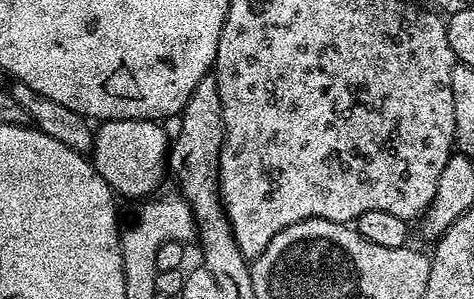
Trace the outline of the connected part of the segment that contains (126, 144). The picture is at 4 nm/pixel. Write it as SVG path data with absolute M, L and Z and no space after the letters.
M106 120L96 125L91 159L98 174L106 180L118 197L130 196L137 202L158 191L161 179L167 176L170 137L156 120Z

